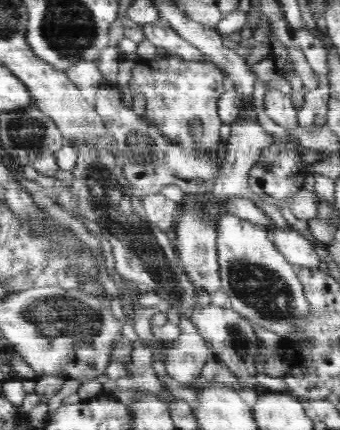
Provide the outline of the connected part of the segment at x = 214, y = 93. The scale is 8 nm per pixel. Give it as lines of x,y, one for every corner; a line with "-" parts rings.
171,55
168,58
154,58
147,61
146,65
133,68
131,70
128,88
130,89
130,93
132,93
132,95
134,93
142,93
142,97
146,100
146,117
148,117
154,125
158,125
158,127
160,127
160,134
164,135
164,138
168,139
169,142
180,145
184,151
198,150
199,152
212,152
215,151
215,148
221,143
219,132
223,124
222,120
220,120
220,116
218,116
217,104
220,97
225,93
224,86
222,86
222,83
224,83
224,77
224,72
221,69
218,69
211,60
208,60
208,58
204,59
204,61
186,61
181,57

